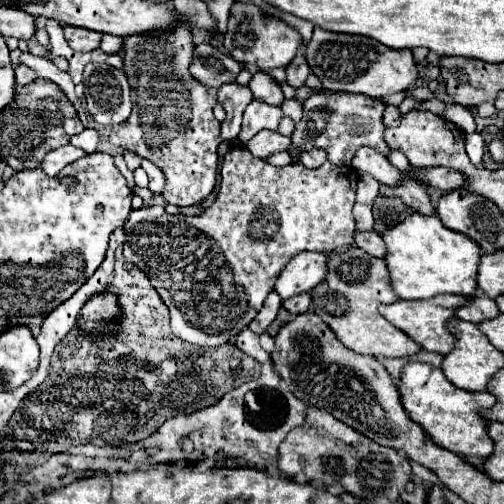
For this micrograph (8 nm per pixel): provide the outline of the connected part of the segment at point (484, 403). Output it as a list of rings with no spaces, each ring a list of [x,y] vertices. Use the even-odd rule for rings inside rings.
[[[409,362],[403,366],[399,376],[399,394],[409,418],[417,422],[437,446],[459,456],[479,458],[487,458],[489,450],[493,450],[493,442],[489,440],[489,434],[485,430],[487,422],[479,414],[481,408],[491,408],[495,404],[497,398],[493,394],[461,390],[453,386],[439,368],[421,362]]]

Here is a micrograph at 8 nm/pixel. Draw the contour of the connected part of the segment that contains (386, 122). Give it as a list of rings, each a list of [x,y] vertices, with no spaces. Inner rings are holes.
[[[387,106],[383,112],[383,126],[391,128],[391,126],[399,126],[399,122],[401,122],[401,116],[397,106]]]

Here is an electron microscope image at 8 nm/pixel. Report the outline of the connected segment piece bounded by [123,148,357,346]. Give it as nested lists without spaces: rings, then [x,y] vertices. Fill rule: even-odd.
[[[231,148],[223,158],[221,184],[227,188],[223,188],[223,192],[219,190],[213,206],[199,216],[191,218],[167,214],[163,206],[155,204],[133,210],[125,224],[127,240],[123,244],[123,256],[147,274],[167,304],[173,334],[197,346],[221,346],[233,342],[235,336],[259,314],[267,294],[273,290],[273,282],[293,256],[299,252],[333,252],[341,246],[353,244],[355,234],[353,204],[357,172],[351,166],[335,166],[325,162],[317,170],[309,170],[303,164],[277,168],[261,158],[255,158],[247,148]],[[205,294],[207,316],[189,316]]]

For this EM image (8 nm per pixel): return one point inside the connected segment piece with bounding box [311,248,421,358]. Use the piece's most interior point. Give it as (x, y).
(356, 283)

